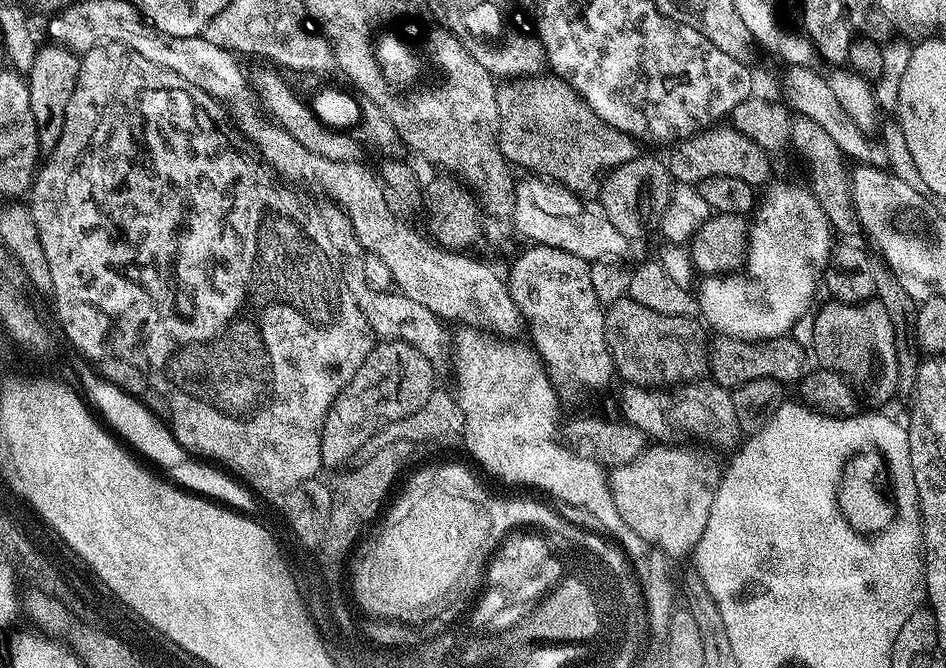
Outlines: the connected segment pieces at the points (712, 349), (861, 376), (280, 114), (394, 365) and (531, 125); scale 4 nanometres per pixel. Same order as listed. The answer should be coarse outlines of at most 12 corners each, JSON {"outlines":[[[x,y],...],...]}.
{"outlines":[[[717,335],[711,379],[729,390],[760,378],[799,381],[804,352],[787,335]],[[875,298],[827,301],[816,364],[861,397],[897,395],[894,326]],[[272,66],[250,72],[263,111],[310,154],[354,156],[353,137],[324,125]],[[401,340],[370,350],[334,398],[320,462],[343,469],[437,387]],[[555,74],[496,94],[509,165],[595,197],[641,155]]]}

